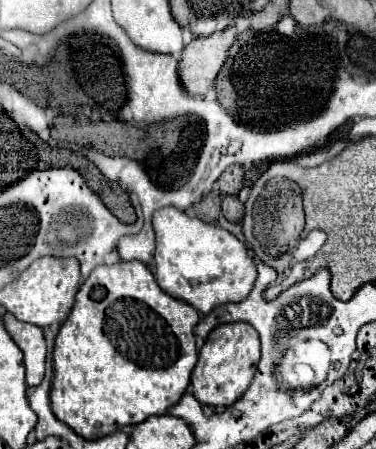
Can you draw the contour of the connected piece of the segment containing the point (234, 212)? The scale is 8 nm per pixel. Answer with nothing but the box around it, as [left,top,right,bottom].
[222,195,244,223]

